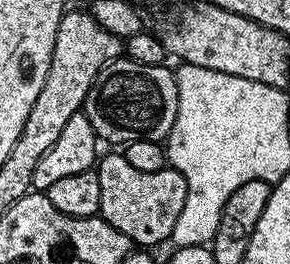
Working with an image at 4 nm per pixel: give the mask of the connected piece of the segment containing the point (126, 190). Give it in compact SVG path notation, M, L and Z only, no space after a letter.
M103 153L96 163L100 176L100 217L112 224L138 248L154 248L157 242L166 242L176 220L188 200L188 184L179 170L167 168L160 172L139 172L128 164L125 153Z

